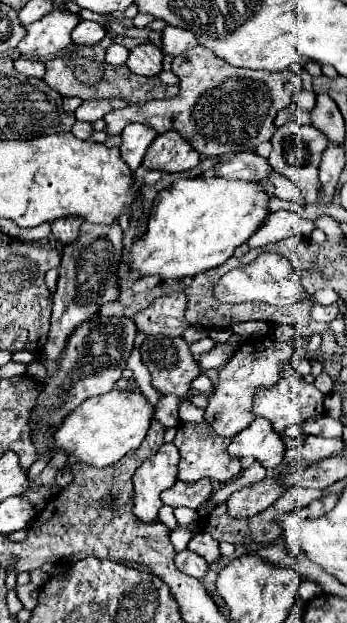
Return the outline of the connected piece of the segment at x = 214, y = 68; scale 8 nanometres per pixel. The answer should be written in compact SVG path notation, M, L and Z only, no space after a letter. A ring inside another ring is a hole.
M196 46L176 56L172 72L178 76L180 94L164 100L150 100L112 110L104 116L108 136L118 136L130 122L154 128L158 134L176 130L202 156L226 156L252 152L260 142L274 134L276 114L292 102L292 96L302 88L300 76L290 70L268 72L252 68L236 68L218 58L206 46Z

